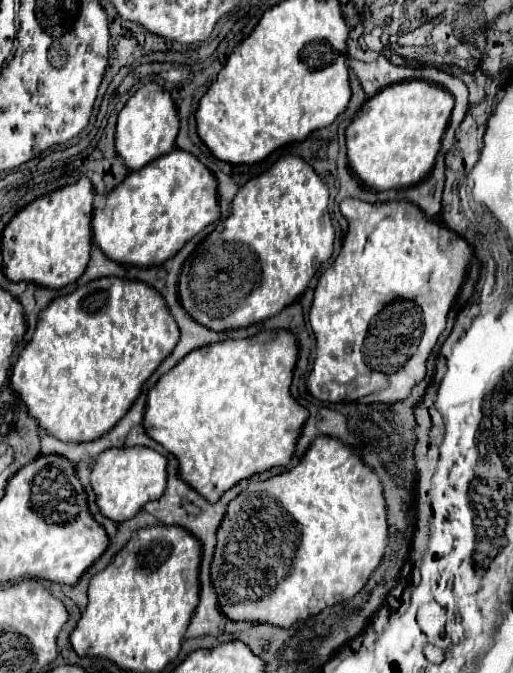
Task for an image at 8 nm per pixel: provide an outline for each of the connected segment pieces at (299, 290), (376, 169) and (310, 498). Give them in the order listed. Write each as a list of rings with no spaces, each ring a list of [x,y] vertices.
[[[280,157],[266,173],[238,189],[228,217],[218,221],[216,229],[188,255],[178,279],[180,305],[196,323],[212,331],[240,329],[270,319],[306,291],[322,263],[332,257],[332,243],[334,227],[328,213],[326,183],[300,157]]]
[[[402,81],[370,97],[346,127],[346,155],[354,175],[374,191],[402,189],[424,179],[440,149],[454,97],[426,81]]]
[[[316,437],[310,443],[302,461],[292,471],[274,475],[260,483],[252,481],[246,491],[242,491],[236,499],[232,499],[228,505],[228,511],[216,531],[216,537],[218,537],[218,541],[216,541],[216,549],[214,549],[214,559],[210,563],[210,579],[212,579],[212,587],[216,591],[216,597],[218,597],[220,611],[232,621],[256,621],[256,623],[270,623],[276,627],[292,627],[296,621],[318,615],[322,609],[326,609],[330,605],[352,599],[366,585],[372,571],[380,565],[380,561],[384,557],[384,549],[386,549],[386,539],[388,539],[386,503],[384,503],[384,495],[382,495],[382,483],[376,477],[376,473],[368,465],[364,465],[358,455],[352,453],[350,447],[346,447],[344,443],[340,443],[332,437]]]

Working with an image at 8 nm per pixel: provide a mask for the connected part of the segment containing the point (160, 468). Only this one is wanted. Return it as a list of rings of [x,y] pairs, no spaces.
[[[148,447],[106,449],[92,465],[90,483],[96,495],[100,513],[114,523],[132,519],[148,501],[154,501],[166,489],[166,459]]]

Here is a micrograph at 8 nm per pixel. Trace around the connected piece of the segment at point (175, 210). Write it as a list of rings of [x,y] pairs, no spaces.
[[[174,149],[150,161],[146,167],[130,171],[126,179],[108,193],[106,205],[102,209],[96,209],[92,215],[92,235],[110,261],[128,263],[136,267],[152,267],[174,257],[188,239],[198,235],[206,225],[214,223],[218,217],[220,209],[214,175],[192,153]]]

